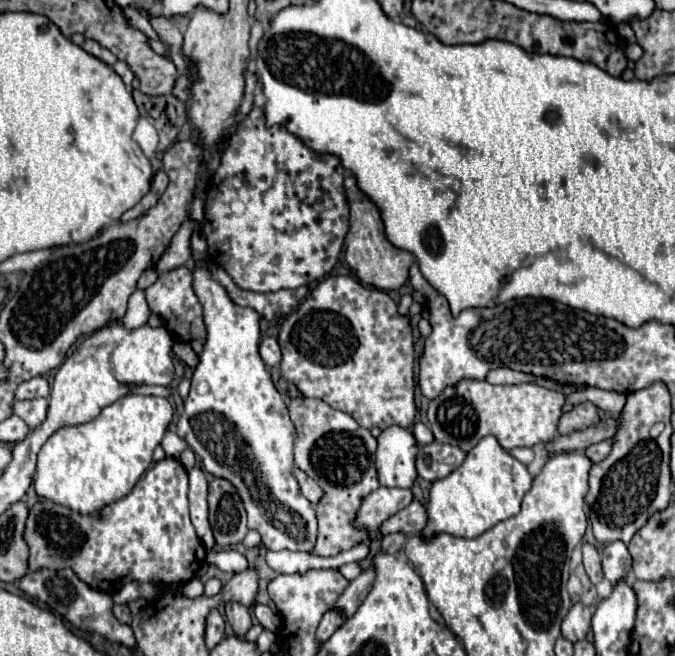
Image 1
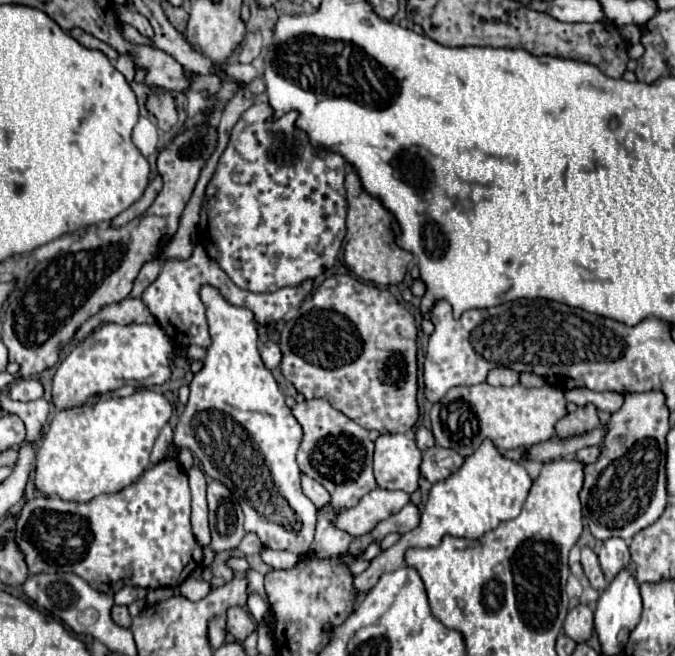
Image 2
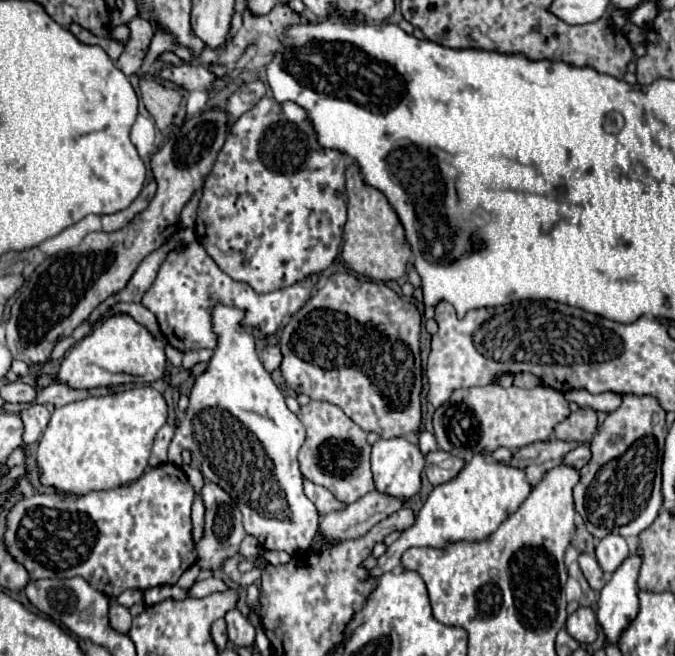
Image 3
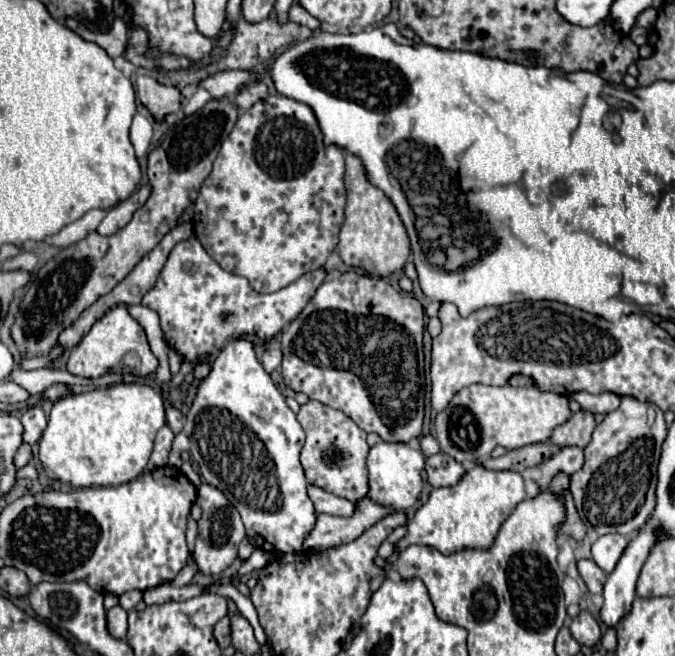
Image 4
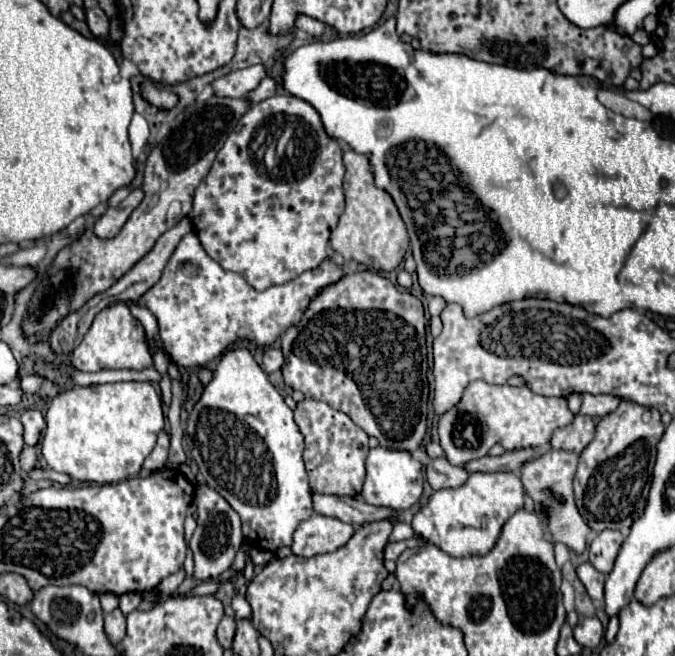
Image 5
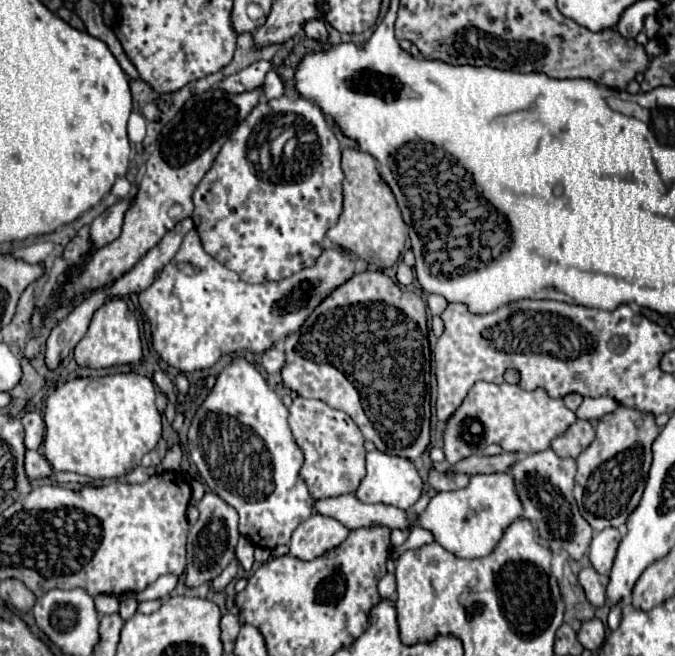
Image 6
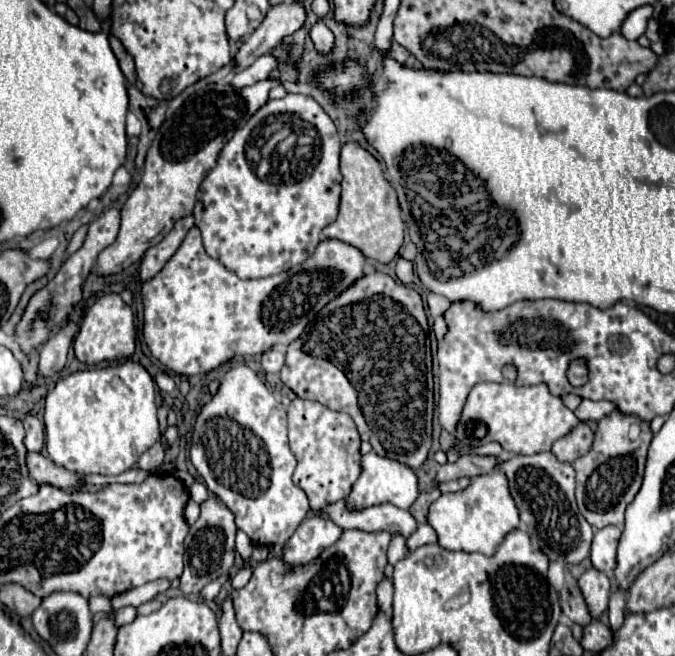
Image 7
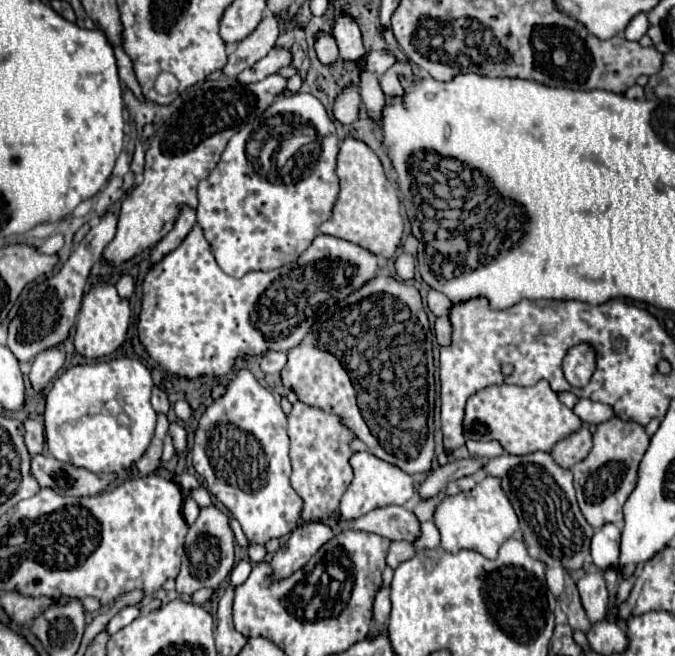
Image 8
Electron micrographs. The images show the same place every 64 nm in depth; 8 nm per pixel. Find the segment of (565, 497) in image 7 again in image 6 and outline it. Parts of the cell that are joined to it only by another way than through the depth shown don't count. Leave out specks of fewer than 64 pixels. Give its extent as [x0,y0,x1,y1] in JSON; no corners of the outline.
[510,448,594,560]

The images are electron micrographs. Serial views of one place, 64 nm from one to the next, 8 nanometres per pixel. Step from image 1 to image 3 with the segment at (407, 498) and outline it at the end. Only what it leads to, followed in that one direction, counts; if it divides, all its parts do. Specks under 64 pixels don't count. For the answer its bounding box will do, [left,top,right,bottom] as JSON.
[318,492,402,542]

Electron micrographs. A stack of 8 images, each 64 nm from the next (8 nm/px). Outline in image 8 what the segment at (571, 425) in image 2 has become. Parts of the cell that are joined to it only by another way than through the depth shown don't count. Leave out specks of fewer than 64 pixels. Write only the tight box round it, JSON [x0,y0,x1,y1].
[550,428,592,468]

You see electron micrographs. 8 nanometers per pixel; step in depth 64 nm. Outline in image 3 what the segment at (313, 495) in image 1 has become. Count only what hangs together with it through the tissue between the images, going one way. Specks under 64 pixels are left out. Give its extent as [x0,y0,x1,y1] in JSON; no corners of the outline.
[304,480,346,516]

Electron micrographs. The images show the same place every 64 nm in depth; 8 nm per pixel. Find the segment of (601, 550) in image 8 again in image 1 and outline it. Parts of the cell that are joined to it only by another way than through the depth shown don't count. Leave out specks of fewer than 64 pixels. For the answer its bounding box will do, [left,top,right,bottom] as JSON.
[602,540,632,584]

